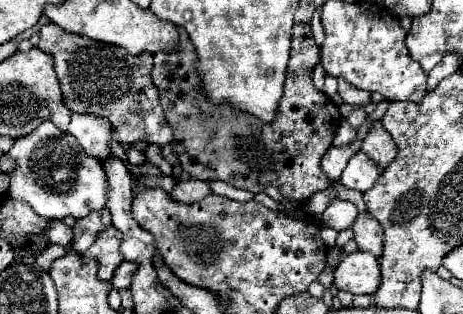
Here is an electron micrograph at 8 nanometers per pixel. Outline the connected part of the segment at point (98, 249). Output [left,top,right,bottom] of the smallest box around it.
[82,227,124,281]

